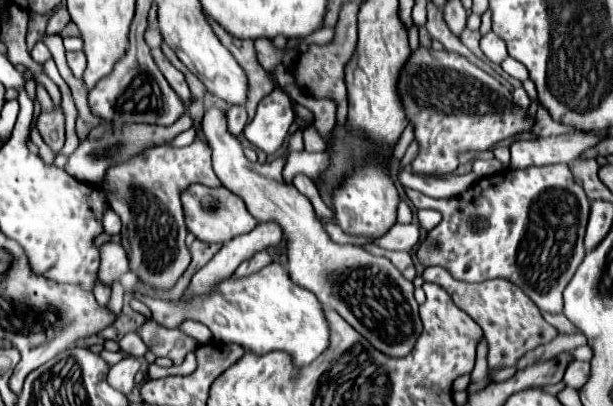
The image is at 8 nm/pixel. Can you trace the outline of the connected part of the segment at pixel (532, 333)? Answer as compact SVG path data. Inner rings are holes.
M427 267L423 279L443 287L455 301L455 305L463 309L483 329L489 341L489 367L515 365L523 353L543 343L549 343L551 339L557 337L555 327L551 327L543 319L539 307L507 279L491 279L483 283L459 283L443 267Z

